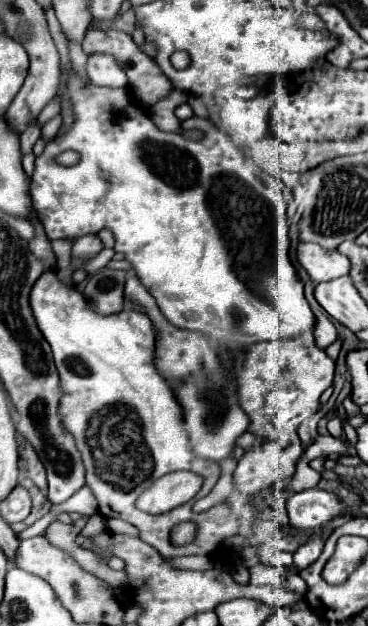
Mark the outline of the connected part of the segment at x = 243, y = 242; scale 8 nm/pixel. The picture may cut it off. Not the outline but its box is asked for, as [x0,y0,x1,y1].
[30,79,316,463]

